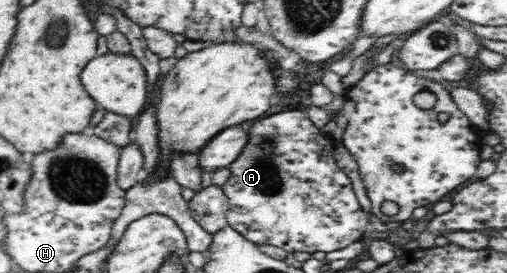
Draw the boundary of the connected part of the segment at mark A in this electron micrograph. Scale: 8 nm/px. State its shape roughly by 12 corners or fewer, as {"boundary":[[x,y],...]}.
{"boundary":[[299,109],[249,122],[221,186],[257,245],[334,252],[369,218]]}

